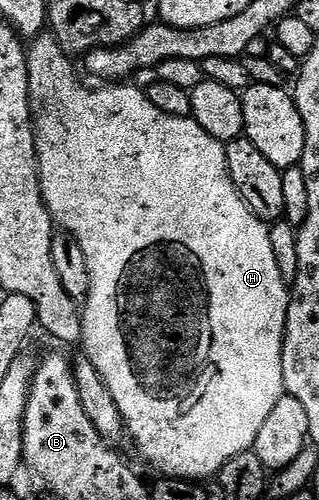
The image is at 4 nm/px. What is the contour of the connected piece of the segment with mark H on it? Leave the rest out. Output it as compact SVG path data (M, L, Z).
M42 32L38 34L36 38L28 43L27 53L29 56L27 60L29 97L39 103L39 109L35 114L35 133L37 136L37 170L41 174L41 195L54 223L60 229L67 230L73 234L75 240L79 240L79 244L83 248L83 256L87 256L87 264L91 272L91 288L89 289L88 298L83 303L83 313L81 315L81 342L83 347L85 346L85 350L83 350L84 357L89 358L95 368L99 368L99 376L103 376L103 384L107 384L107 392L111 392L111 396L115 400L115 408L119 408L119 412L123 416L128 437L131 442L133 438L138 452L155 469L162 470L161 474L168 476L170 479L212 479L221 471L223 464L227 464L227 460L231 460L231 456L239 456L239 452L252 450L255 444L255 436L259 436L259 428L263 428L263 424L267 421L267 416L271 416L271 411L275 409L275 404L279 404L279 400L286 397L285 381L283 380L283 340L285 339L285 321L289 311L291 290L279 272L279 264L275 260L275 248L271 248L269 226L262 222L260 218L257 218L255 212L251 212L251 208L247 208L243 196L239 196L239 192L235 188L227 168L225 143L215 140L215 136L207 136L207 132L203 132L203 128L199 128L199 124L192 116L180 118L179 116L167 116L167 112L159 112L159 108L155 108L155 104L151 104L148 93L142 87L140 90L137 86L125 86L129 84L101 84L98 85L101 86L98 90L88 90L87 87L81 86L80 76L73 71L73 66L69 63L72 62L70 55L65 53L65 49L57 43L52 33Z

